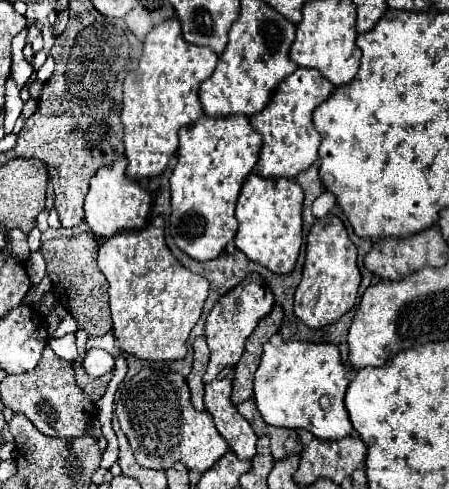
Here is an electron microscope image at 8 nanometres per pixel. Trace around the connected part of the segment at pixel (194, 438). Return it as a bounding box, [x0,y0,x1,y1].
[115,369,229,473]

